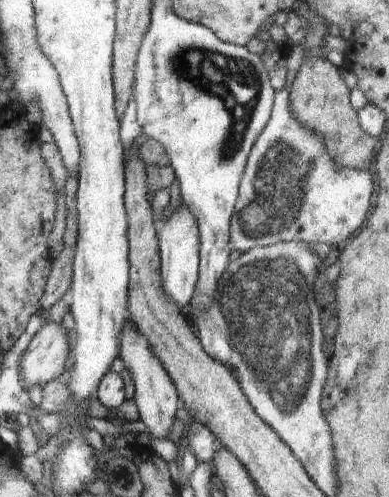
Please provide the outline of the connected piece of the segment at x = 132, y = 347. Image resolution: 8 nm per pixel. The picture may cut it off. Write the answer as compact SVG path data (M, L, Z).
M129 320L125 321L125 325L123 325L121 343L119 343L119 359L124 362L124 367L130 372L134 382L134 401L139 409L140 421L147 426L151 436L168 439L171 425L176 419L177 402L180 399L167 371L153 354L149 341L139 333L135 325L129 323Z

